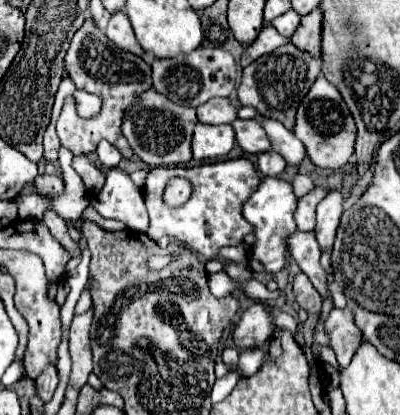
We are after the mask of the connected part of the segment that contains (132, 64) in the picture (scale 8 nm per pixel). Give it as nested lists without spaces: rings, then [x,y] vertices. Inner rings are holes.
[[[86,18],[84,26],[74,34],[72,42],[70,42],[70,50],[66,54],[66,72],[68,76],[76,82],[76,88],[86,90],[90,94],[96,94],[102,98],[102,110],[94,116],[94,118],[80,118],[76,112],[76,102],[72,96],[68,96],[64,100],[64,108],[62,114],[58,118],[58,136],[64,148],[68,148],[72,154],[90,154],[96,150],[100,140],[108,140],[112,142],[124,158],[130,158],[134,152],[128,144],[128,140],[122,134],[122,118],[124,112],[128,110],[128,106],[152,86],[152,70],[150,66],[140,58],[134,56],[130,52],[120,50],[116,44],[112,44],[102,30],[92,24],[90,18]]]

